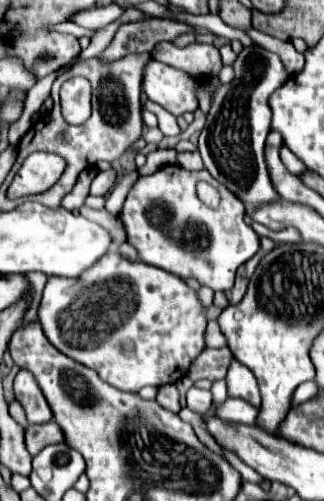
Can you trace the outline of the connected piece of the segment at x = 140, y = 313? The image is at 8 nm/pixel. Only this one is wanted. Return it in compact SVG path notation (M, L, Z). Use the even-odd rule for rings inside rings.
M107 252L93 268L89 268L89 272L85 272L85 276L79 276L77 280L49 276L39 306L39 322L45 336L57 350L95 370L101 380L125 392L139 392L143 386L159 388L177 382L187 374L191 362L207 348L207 316L197 290L189 288L185 280L171 272L143 262L129 262L117 252ZM117 314L125 314L125 318L117 322Z

